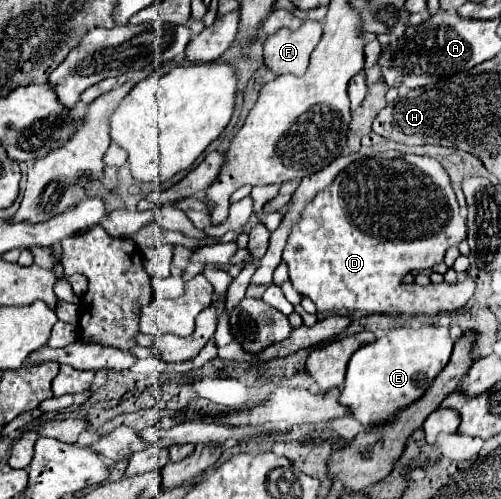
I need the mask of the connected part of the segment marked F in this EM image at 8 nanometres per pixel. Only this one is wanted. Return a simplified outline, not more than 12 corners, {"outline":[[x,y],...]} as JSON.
{"outline":[[323,21],[279,29],[265,41],[265,65],[303,75]]}

